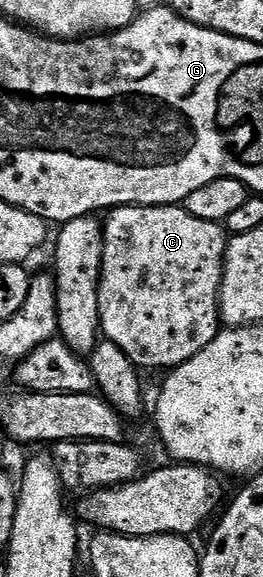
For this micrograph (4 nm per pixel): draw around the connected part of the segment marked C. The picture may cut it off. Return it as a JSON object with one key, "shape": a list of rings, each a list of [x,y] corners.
{"shape":[[[128,204],[104,217],[105,249],[99,282],[99,318],[104,339],[115,342],[138,369],[172,370],[217,336],[221,323],[221,279],[227,232],[221,224],[195,218],[183,206]]]}

